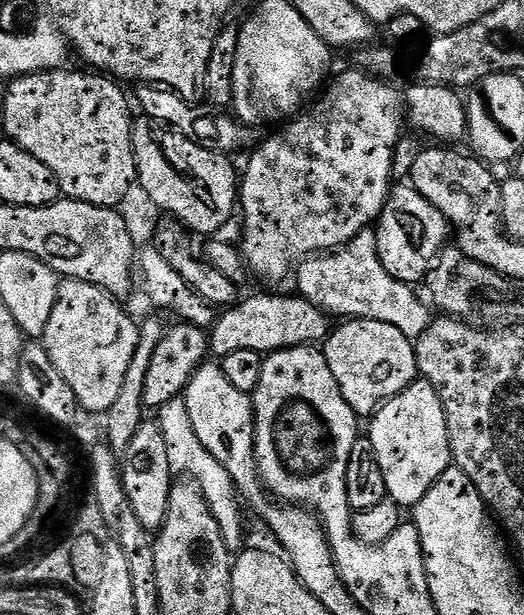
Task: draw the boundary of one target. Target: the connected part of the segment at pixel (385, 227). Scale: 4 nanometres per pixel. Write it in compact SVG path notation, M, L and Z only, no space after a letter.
M397 186L390 191L389 201L377 220L375 231L379 262L383 262L383 270L387 270L391 278L410 286L420 285L424 281L430 268L434 266L434 261L451 240L451 229L447 218L443 218L443 214L439 214L439 210L435 210L435 206L431 206L431 202L427 202L427 198L423 198L423 194L419 194L419 190L411 186Z

